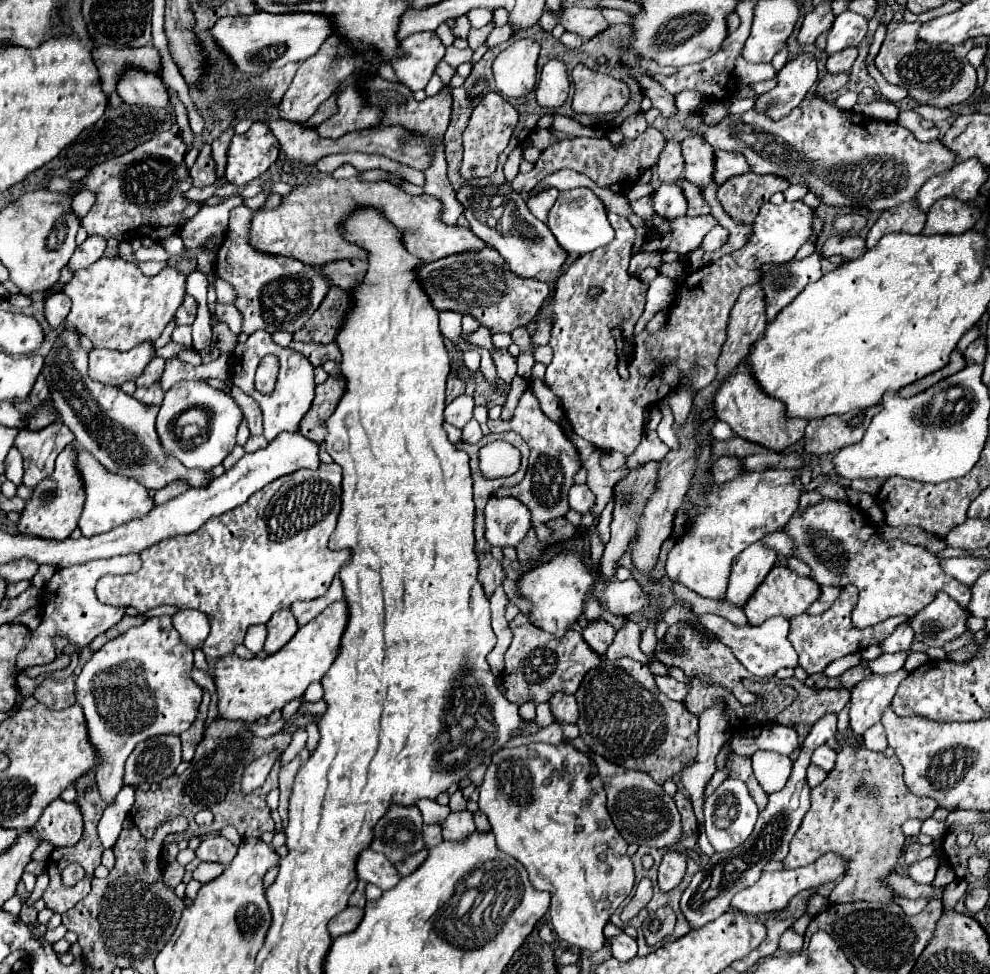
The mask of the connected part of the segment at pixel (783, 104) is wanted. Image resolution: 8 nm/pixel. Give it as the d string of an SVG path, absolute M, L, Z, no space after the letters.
M798 53L776 73L776 87L756 97L754 109L764 115L770 115L770 119L774 121L782 119L794 107L800 105L816 79L816 57L810 53Z

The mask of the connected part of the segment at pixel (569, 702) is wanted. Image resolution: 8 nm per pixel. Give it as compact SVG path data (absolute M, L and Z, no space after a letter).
M554 693L550 697L550 707L556 717L556 721L566 721L566 723L576 723L578 719L578 707L576 707L576 697L566 695L566 693Z

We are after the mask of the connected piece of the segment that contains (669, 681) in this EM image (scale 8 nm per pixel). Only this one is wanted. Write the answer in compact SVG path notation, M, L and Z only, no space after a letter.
M654 675L654 677L656 677L658 689L660 689L666 697L670 697L670 699L674 699L674 701L684 701L684 697L686 697L686 693L688 693L688 689L686 689L684 683L676 681L676 679L670 677L670 675Z

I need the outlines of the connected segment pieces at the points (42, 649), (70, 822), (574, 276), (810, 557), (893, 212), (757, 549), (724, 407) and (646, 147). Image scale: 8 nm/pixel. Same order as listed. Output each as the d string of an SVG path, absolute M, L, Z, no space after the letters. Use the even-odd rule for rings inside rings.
M138 553L122 555L122 557L110 557L110 559L98 559L82 565L73 565L68 568L56 570L50 583L46 585L46 591L42 589L42 623L36 631L32 631L32 639L26 645L26 649L18 655L18 667L26 669L32 665L44 665L52 663L56 659L56 649L52 649L52 637L54 635L64 635L74 643L78 649L88 645L96 635L104 633L112 625L116 625L122 615L124 607L112 607L104 605L98 601L94 587L97 581L104 575L126 575L126 573L136 573L140 569L142 561Z
M56 799L46 807L38 823L34 825L40 839L50 841L54 847L76 845L82 837L82 811L76 803Z
M784 201L782 205L764 203L760 207L760 213L756 215L752 223L752 235L748 237L746 245L730 255L724 255L722 259L714 261L712 265L706 265L694 273L690 273L684 281L684 285L678 289L674 307L670 309L670 317L666 327L662 327L658 333L640 333L634 337L634 355L630 357L628 371L630 381L622 381L616 369L616 341L610 335L612 327L620 327L624 333L624 339L628 339L634 331L634 323L644 311L646 305L646 289L648 285L640 279L632 277L628 272L628 266L632 257L632 247L636 236L634 227L626 217L620 217L616 213L608 212L608 219L614 229L616 238L610 245L600 247L598 251L586 253L578 257L566 273L556 281L554 293L552 293L552 305L544 307L546 315L554 319L554 327L550 331L550 347L554 349L554 359L546 367L546 385L554 391L554 395L560 399L560 405L564 409L566 419L570 421L576 435L590 441L602 451L618 451L626 457L630 457L636 447L642 441L642 427L644 427L644 409L662 397L666 397L674 387L682 383L684 373L698 363L698 375L694 375L694 389L702 389L714 381L716 367L714 359L722 353L722 343L726 341L726 323L730 319L730 311L736 303L736 297L740 295L742 287L752 285L760 279L760 265L762 263L786 263L794 259L798 249L812 237L812 221L814 221L816 209L808 207L802 201ZM588 287L600 287L602 295L596 301L588 299Z
M824 499L804 511L798 509L790 517L790 523L786 523L784 533L794 539L794 555L810 567L816 583L858 587L860 599L852 613L854 627L870 627L894 615L912 619L912 615L924 609L938 591L946 591L964 609L968 607L970 589L956 579L946 577L938 567L938 557L934 553L900 539L882 541L866 515L860 515L860 509L848 501Z
M916 199L910 203L902 203L898 207L886 209L882 211L880 219L872 225L866 245L874 247L880 237L884 237L886 233L894 233L894 231L904 231L904 233L920 233L924 229L926 223L926 213L920 211Z
M762 543L746 547L740 555L734 557L730 587L726 589L726 601L742 609L754 595L754 591L762 585L774 563L776 553Z
M746 359L746 363L738 365L738 371L734 371L734 375L730 375L730 379L726 379L726 383L722 383L722 387L718 389L718 395L714 395L714 407L716 407L718 419L726 421L738 437L760 443L774 451L784 451L792 443L800 441L804 435L804 429L808 425L806 419L788 417L784 411L784 403L768 397L760 389L758 381L754 379L754 375L750 371L748 359Z
M648 127L642 135L638 135L638 139L624 139L618 145L612 145L610 139L606 139L606 137L600 137L600 139L598 137L594 137L594 139L566 137L558 145L552 145L546 151L542 151L540 159L536 161L536 165L530 173L518 173L516 179L512 181L512 189L516 193L528 197L530 189L546 175L556 173L560 169L572 169L572 171L588 175L598 187L624 195L634 187L634 183L640 179L640 175L646 169L652 169L656 165L658 155L662 153L664 145L666 145L666 137L662 135L662 131L658 131L654 127Z

